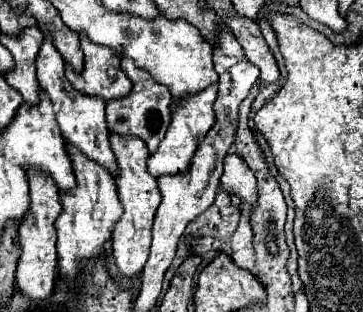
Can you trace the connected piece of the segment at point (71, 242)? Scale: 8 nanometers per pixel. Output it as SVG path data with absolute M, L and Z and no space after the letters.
M66 143L66 153L72 159L72 169L76 175L76 189L60 193L62 215L56 219L58 231L58 271L64 279L76 279L82 259L92 259L104 255L104 245L112 237L114 225L122 215L122 205L118 201L114 177L96 161L88 159L74 145Z

